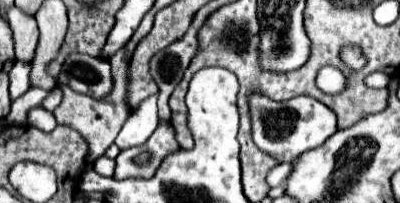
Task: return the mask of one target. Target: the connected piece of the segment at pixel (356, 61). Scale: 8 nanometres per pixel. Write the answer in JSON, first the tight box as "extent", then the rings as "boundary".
{"extent":[340,45,366,71],"boundary":[[[346,45],[342,47],[340,57],[343,63],[354,71],[363,68],[366,63],[365,57],[358,46]]]}

